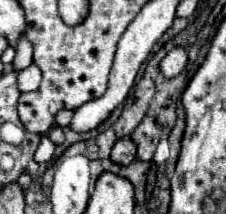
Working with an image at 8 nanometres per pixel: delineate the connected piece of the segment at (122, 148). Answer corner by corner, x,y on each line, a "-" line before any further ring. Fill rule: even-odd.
122,138
114,144
110,158
118,164
130,164
136,158
136,142
132,138

